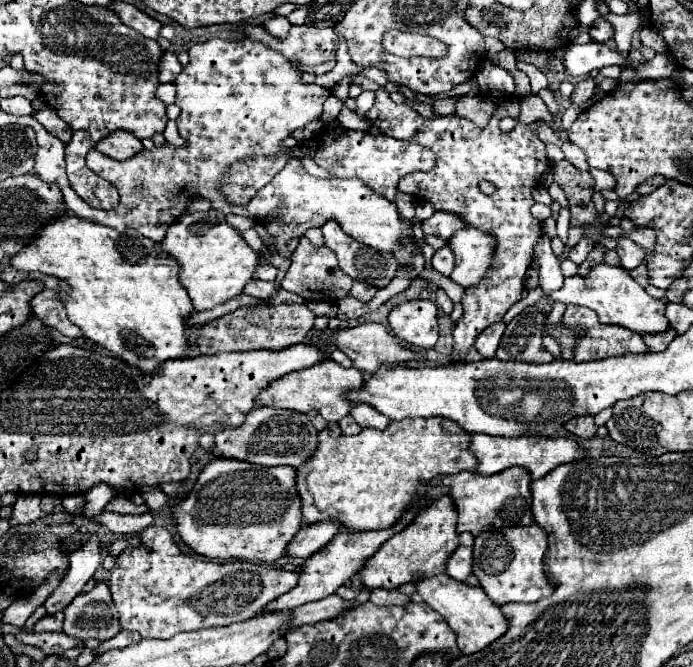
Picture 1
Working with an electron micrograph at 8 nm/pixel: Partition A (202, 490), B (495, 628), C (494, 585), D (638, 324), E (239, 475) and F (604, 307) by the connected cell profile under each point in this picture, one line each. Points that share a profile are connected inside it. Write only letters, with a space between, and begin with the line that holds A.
A E
B
C
D F

